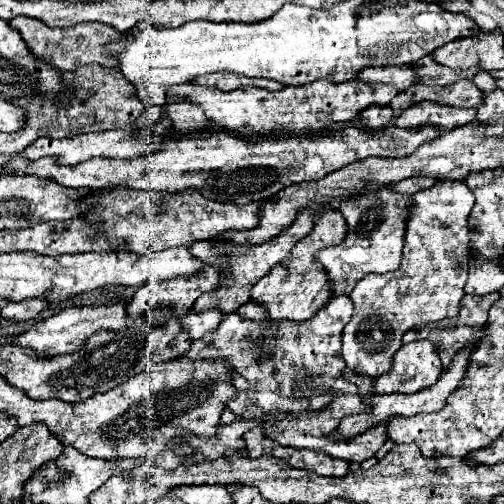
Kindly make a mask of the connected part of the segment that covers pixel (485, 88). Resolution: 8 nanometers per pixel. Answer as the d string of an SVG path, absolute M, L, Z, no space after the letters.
M478 72L476 78L474 78L474 84L476 84L482 92L492 92L492 90L498 88L498 86L496 86L496 80L494 80L488 72Z

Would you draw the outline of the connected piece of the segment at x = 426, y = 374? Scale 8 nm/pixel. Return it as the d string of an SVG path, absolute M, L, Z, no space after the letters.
M416 340L404 344L392 360L390 372L376 378L376 392L380 394L414 394L432 386L442 372L438 348L430 340Z

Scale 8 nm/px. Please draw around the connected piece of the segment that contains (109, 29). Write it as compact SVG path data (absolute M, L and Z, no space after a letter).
M18 16L18 18L10 20L10 26L20 32L22 40L28 44L30 52L36 58L46 60L48 64L52 64L58 70L76 70L84 64L100 64L104 68L114 68L114 60L110 60L110 56L106 56L106 52L102 52L102 48L124 36L114 26L108 26L102 22L84 22L74 28L48 28L40 20Z

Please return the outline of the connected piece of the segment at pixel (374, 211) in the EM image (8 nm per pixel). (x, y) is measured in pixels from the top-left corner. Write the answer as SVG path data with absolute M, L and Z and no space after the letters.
M386 186L370 192L370 196L362 196L358 204L342 204L342 214L350 224L348 236L342 244L318 252L324 254L324 268L334 292L350 294L362 276L394 272L400 266L406 234L406 204L410 204L410 196L398 196L398 192L390 192Z

